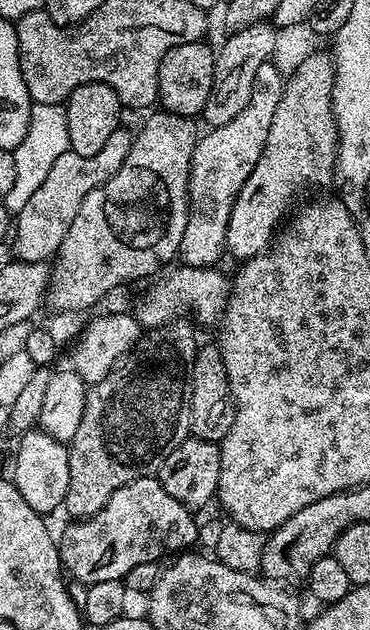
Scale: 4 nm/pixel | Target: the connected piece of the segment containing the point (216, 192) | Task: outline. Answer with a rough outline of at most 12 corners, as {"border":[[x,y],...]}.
{"border":[[261,65],[229,125],[198,136],[178,253],[225,255],[233,201],[265,149],[284,72]]}

